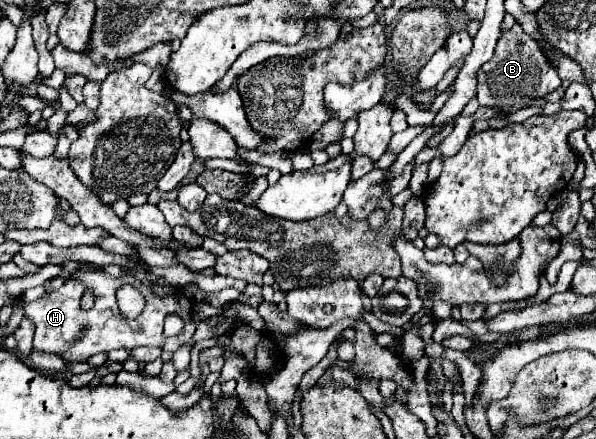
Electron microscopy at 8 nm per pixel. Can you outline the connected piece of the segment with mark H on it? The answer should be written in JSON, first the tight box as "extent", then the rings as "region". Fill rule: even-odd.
{"extent":[22,270,196,362],"region":[[[80,270],[74,278],[66,280],[62,284],[62,288],[48,292],[34,302],[28,302],[26,298],[22,298],[22,304],[24,304],[24,308],[22,308],[24,316],[34,324],[34,350],[60,354],[66,362],[86,362],[92,354],[110,352],[116,348],[132,350],[138,346],[158,346],[158,348],[166,350],[166,346],[170,346],[174,342],[178,342],[178,348],[180,348],[180,346],[192,342],[192,336],[196,332],[196,322],[192,318],[192,308],[194,308],[192,300],[182,296],[180,290],[170,290],[166,296],[158,296],[152,288],[148,288],[146,284],[142,284],[140,280],[136,280],[130,274],[126,274],[122,278],[112,278],[104,270],[92,270],[92,272]],[[122,284],[136,286],[146,298],[146,308],[136,320],[124,318],[118,310],[114,292]],[[86,288],[92,288],[96,294],[94,308],[88,312],[80,310],[80,296]],[[170,312],[176,312],[184,318],[184,330],[176,340],[174,338],[168,340],[162,334],[164,316]]]}

